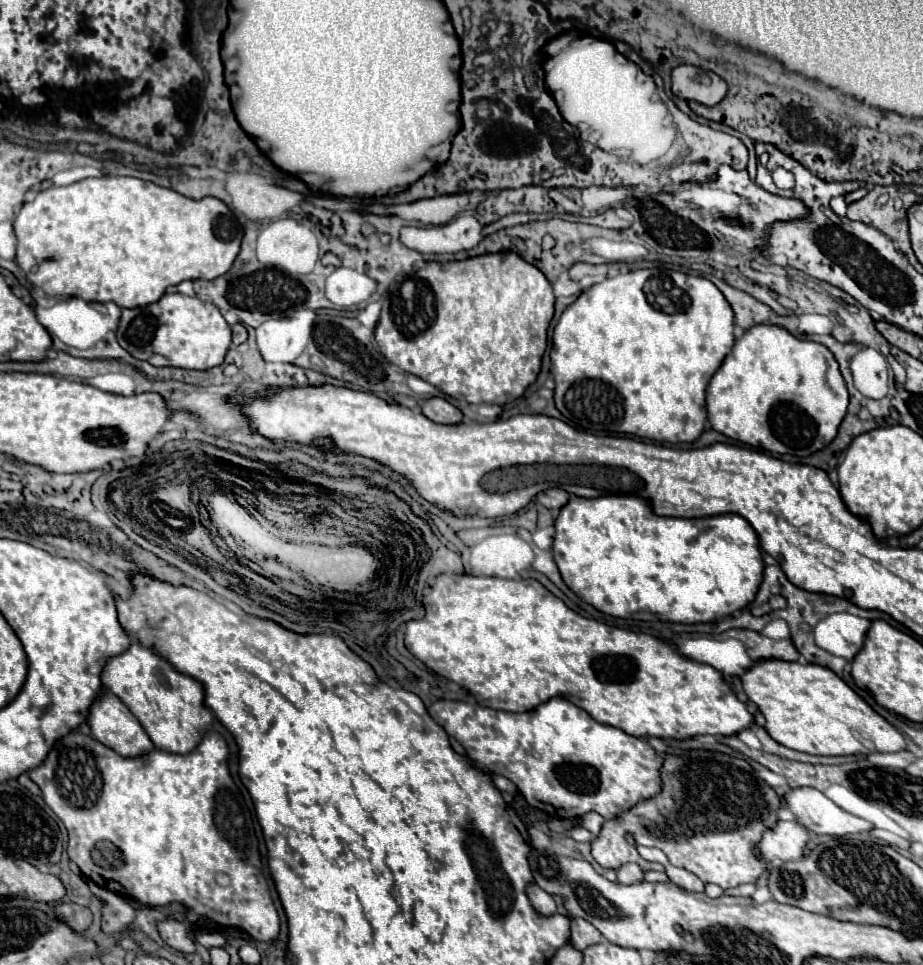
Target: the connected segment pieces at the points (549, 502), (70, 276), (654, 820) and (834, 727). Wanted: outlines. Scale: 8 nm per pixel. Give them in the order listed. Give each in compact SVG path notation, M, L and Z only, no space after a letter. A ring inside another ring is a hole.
M547 489L537 495L537 501L547 509L561 509L569 501L569 493L563 489Z
M135 177L83 179L67 187L39 191L37 197L25 203L17 213L13 231L17 237L15 263L35 287L51 297L81 297L99 303L113 301L121 309L155 303L167 287L185 279L215 279L227 273L243 239L237 217L223 201L215 197L195 201L173 189Z
M687 751L683 755L663 757L663 791L623 815L605 821L601 833L591 841L593 859L605 871L619 871L621 865L629 861L637 863L643 871L665 871L663 865L645 861L637 849L625 841L625 835L633 833L639 845L661 849L671 865L695 873L703 883L715 883L723 889L755 883L765 871L765 863L753 855L753 847L759 843L761 833L777 823L775 813L781 807L777 793L753 775L747 761L731 755ZM677 827L693 831L681 839L675 833Z
M755 661L741 677L743 693L765 717L765 731L777 743L811 755L897 753L905 749L905 737L877 715L831 669L813 663Z

